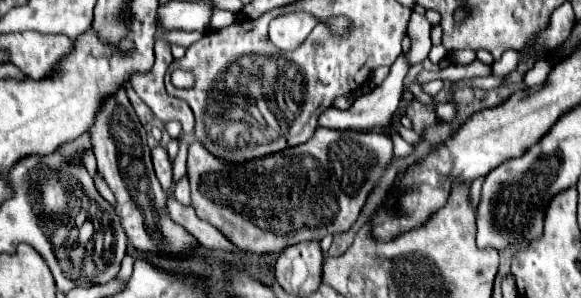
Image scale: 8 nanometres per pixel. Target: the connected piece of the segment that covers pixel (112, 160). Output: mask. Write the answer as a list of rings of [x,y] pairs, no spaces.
[[[122,87],[116,91],[116,95],[112,95],[112,99],[108,99],[108,103],[104,103],[104,107],[100,107],[96,113],[96,125],[88,129],[88,135],[92,139],[98,171],[116,195],[116,213],[122,219],[122,227],[132,247],[140,253],[154,253],[164,259],[190,259],[202,245],[196,243],[196,239],[192,239],[184,227],[172,223],[166,209],[168,195],[162,191],[152,169],[146,131],[138,121]]]

